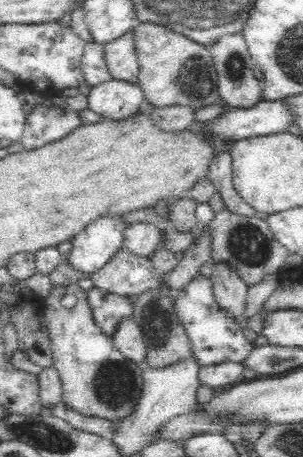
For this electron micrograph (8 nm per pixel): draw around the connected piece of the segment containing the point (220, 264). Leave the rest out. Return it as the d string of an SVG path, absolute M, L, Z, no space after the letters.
M213 261L211 265L210 280L215 300L221 308L227 308L230 315L237 317L237 324L241 328L245 328L248 324L244 315L248 285L240 278L237 270L225 261Z

